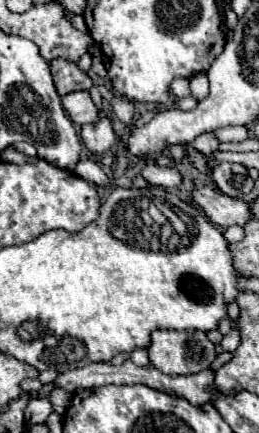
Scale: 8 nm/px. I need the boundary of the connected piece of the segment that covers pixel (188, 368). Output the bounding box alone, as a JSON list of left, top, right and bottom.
[147,329,217,375]

